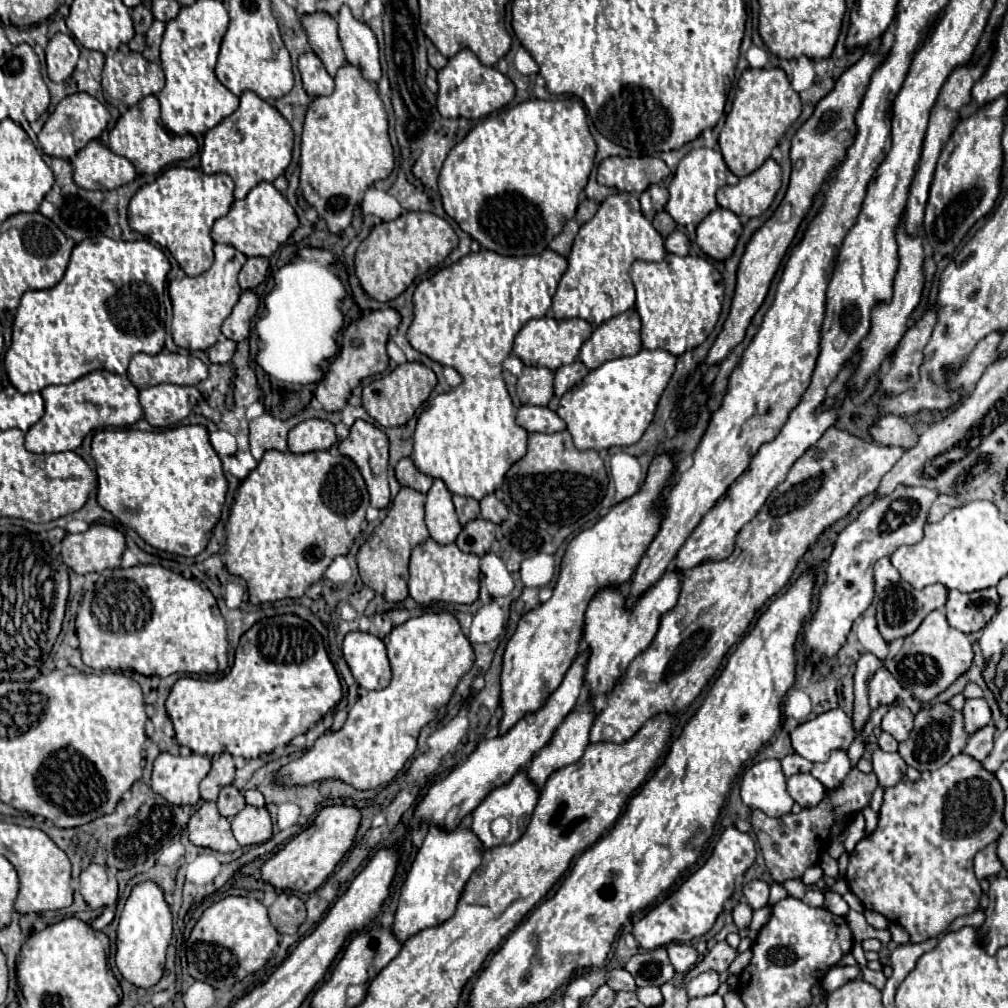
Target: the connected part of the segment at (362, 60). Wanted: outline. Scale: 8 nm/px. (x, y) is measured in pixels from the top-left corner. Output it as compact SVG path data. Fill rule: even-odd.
M347 6L339 10L337 24L339 24L339 40L343 44L347 62L357 66L369 82L377 84L381 78L381 64L375 34L367 24L355 20Z

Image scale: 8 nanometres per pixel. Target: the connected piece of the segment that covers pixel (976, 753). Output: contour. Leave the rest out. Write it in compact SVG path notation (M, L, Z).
M993 724L977 730L969 738L969 742L965 746L965 754L969 754L971 758L983 762L989 756L989 752L993 750L993 736L995 736L995 726Z

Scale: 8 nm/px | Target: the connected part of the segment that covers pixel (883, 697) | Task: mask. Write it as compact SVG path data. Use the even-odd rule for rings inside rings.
M879 668L869 682L869 706L873 710L879 706L889 706L897 700L901 690L903 688L889 672L885 668Z

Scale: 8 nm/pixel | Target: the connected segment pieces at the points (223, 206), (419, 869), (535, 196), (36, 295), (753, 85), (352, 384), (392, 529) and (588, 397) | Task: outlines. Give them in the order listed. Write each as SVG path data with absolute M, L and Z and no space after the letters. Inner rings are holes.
M183 166L167 168L153 184L145 184L131 198L129 226L147 240L167 248L187 276L199 276L213 264L211 226L233 204L233 180L227 174L203 174Z
M429 828L423 846L419 848L407 880L401 888L401 898L393 922L395 938L405 944L417 932L447 922L455 914L455 906L465 882L479 864L481 844L471 830L457 828L455 832L447 832L441 828Z
M579 98L521 102L479 122L447 154L439 174L443 208L459 224L459 228L485 250L503 256L541 254L549 248L551 238L563 230L565 222L575 216L579 194L585 190L587 178L593 170L595 150L597 146L589 132L587 114Z
M105 236L79 242L63 280L47 290L29 290L23 294L13 322L13 342L5 354L5 370L11 384L21 394L41 392L51 384L71 384L93 370L107 370L125 376L129 360L143 352L155 356L163 348L165 330L159 322L157 296L165 290L169 260L161 248L147 240L123 242Z
M747 68L737 82L731 112L727 114L725 126L719 134L719 148L727 168L739 178L755 172L771 156L771 150L779 144L781 136L799 118L799 114L799 94L791 88L791 82L781 68Z
M377 310L371 312L367 318L359 318L349 324L349 328L343 334L343 346L341 354L331 364L329 372L323 376L323 380L317 386L315 398L321 402L325 412L341 412L347 404L347 398L351 396L351 390L361 384L363 378L381 374L389 366L389 356L385 352L385 344L389 340L389 332L397 328L401 322L401 316L397 310Z
M401 488L387 512L387 518L373 530L373 534L357 554L361 580L375 594L381 594L387 602L403 602L409 596L407 578L409 578L411 550L429 538L423 506L425 506L425 494L415 492L411 488Z
M641 350L637 356L629 358L617 358L611 362L605 362L603 366L591 370L579 384L575 384L559 404L559 418L567 424L569 434L573 436L573 442L579 450L607 450L613 446L631 446L639 442L643 432L653 420L655 406L667 388L673 372L675 372L675 362L677 358L669 354L667 350Z

